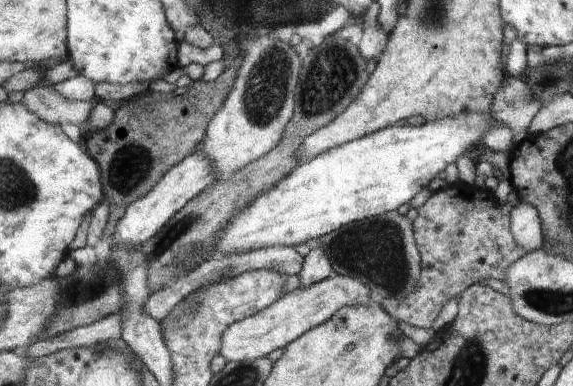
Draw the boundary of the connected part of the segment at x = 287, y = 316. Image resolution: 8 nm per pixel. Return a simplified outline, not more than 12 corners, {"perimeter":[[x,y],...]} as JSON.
{"perimeter":[[339,275],[285,294],[224,332],[227,362],[261,359],[365,305],[372,289]]}

